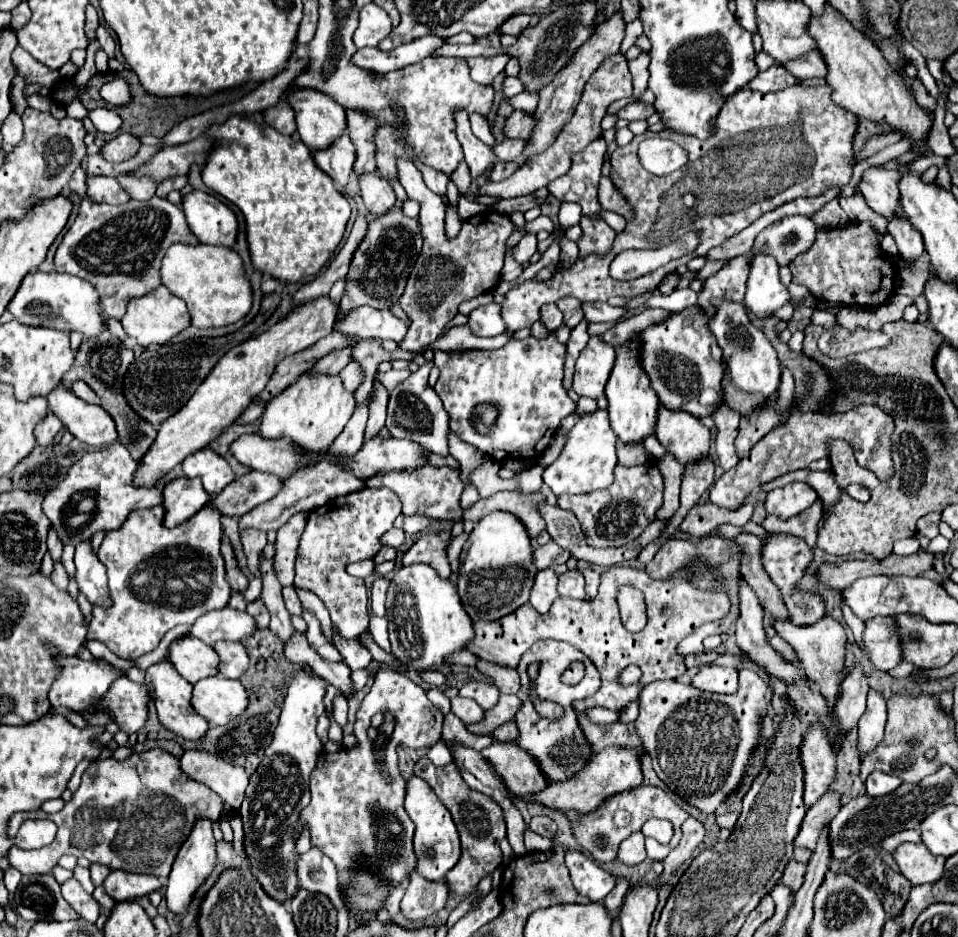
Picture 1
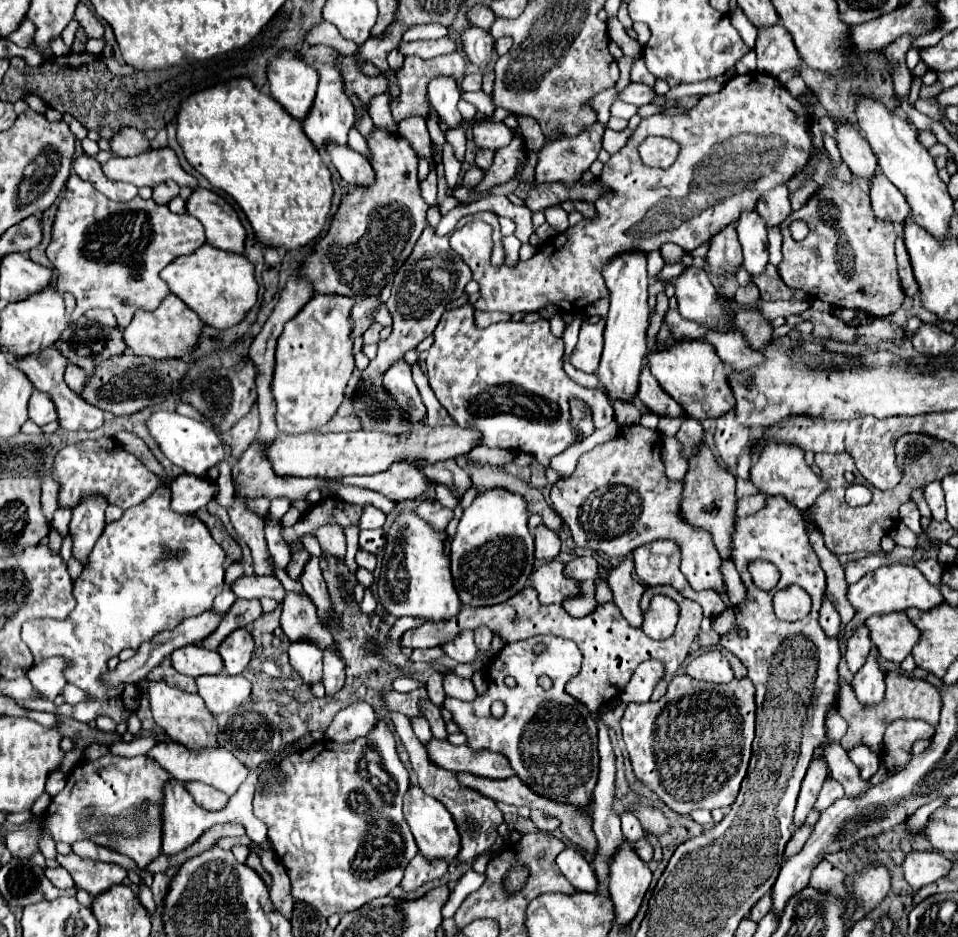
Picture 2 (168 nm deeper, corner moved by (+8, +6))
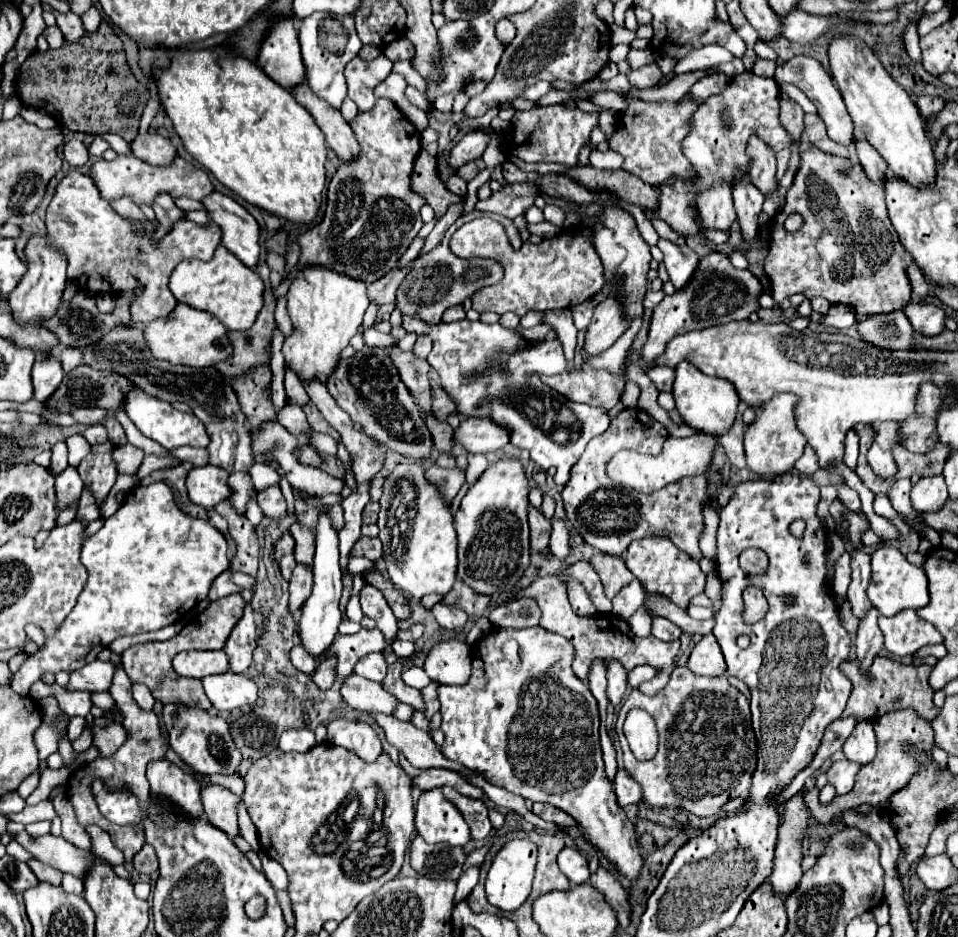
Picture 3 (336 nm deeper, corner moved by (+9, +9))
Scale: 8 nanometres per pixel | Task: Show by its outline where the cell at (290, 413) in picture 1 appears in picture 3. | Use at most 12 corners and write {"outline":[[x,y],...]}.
{"outline":[[306,267],[290,285],[286,369],[326,385],[370,305]]}

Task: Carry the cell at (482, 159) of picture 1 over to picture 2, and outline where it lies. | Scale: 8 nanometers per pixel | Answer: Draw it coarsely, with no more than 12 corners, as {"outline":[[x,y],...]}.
{"outline":[[435,76],[427,84],[431,106],[457,128],[459,88],[453,78]]}

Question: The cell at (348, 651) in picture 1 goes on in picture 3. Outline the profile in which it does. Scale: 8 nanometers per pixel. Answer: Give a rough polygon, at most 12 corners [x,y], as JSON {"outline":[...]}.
{"outline":[[304,525],[290,527],[296,539],[296,561],[312,569],[314,533]]}

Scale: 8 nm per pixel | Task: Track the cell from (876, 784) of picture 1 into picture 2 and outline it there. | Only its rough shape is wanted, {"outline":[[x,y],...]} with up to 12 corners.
{"outline":[[863,744],[847,750],[863,780],[879,768],[879,754]]}

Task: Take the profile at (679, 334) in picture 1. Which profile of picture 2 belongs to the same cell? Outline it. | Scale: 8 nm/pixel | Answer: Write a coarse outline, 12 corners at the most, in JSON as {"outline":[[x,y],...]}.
{"outline":[[707,342],[649,356],[651,374],[687,418],[735,406],[727,370]]}

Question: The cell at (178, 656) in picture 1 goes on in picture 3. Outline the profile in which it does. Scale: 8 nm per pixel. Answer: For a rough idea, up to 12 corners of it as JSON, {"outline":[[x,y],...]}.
{"outline":[[184,651],[174,671],[202,679],[226,673],[224,651]]}

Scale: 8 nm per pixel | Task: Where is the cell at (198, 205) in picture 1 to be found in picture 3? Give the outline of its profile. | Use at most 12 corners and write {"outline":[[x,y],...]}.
{"outline":[[216,191],[200,203],[222,229],[220,245],[256,269],[260,229],[234,199]]}

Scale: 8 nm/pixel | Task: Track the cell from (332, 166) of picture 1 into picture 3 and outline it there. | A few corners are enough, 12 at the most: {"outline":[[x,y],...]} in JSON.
{"outline":[[314,13],[298,39],[308,87],[332,109],[362,47],[354,19]]}

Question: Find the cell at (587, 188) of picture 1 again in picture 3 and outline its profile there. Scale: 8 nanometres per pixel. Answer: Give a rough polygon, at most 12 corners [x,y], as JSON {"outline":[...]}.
{"outline":[[516,111],[512,155],[574,167],[598,115]]}

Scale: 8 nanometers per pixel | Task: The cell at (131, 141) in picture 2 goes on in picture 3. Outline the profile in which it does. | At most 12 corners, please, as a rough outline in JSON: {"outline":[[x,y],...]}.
{"outline":[[136,135],[132,155],[166,165],[176,147],[162,135]]}

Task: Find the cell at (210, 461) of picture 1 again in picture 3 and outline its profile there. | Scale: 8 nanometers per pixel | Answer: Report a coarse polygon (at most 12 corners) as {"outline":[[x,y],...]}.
{"outline":[[144,391],[124,399],[126,415],[166,449],[210,445],[192,413]]}

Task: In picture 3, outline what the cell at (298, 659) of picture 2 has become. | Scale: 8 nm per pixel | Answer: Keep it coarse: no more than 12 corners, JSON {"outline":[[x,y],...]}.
{"outline":[[328,515],[316,527],[314,587],[296,633],[314,659],[342,621],[338,533]]}

